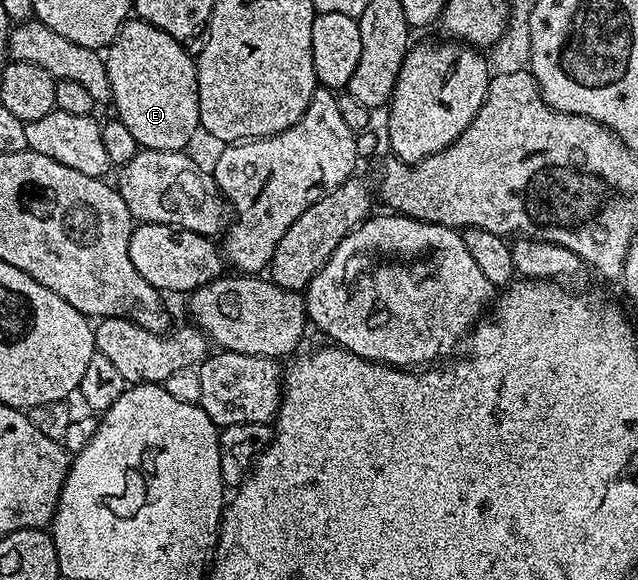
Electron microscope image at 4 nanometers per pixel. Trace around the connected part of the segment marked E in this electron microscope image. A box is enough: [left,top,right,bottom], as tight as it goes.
[105,18,199,152]

